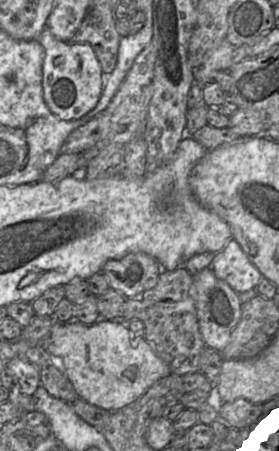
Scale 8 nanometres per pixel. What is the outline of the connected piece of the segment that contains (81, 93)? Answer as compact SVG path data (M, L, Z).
M47 27L36 39L44 48L42 71L44 101L59 119L76 120L91 111L98 103L104 87L105 76L92 47L56 39Z

